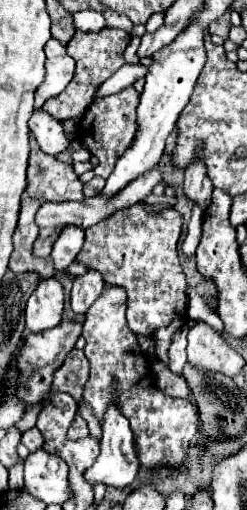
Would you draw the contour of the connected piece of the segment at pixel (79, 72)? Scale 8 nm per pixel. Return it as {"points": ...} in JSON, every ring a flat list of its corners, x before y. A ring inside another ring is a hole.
{"points":[[103,28,99,32,75,32,75,36,69,40,67,44,67,52,75,58,77,62,77,70,75,70,75,78,71,80,71,84,55,98,49,98,43,104,43,110,47,114,51,114,55,120,71,120,77,118,79,114,85,112,85,108,91,104,93,94,97,92,97,88,111,76,115,74,121,66,123,66,123,52,129,44,131,36,125,30,117,30,117,28]]}

